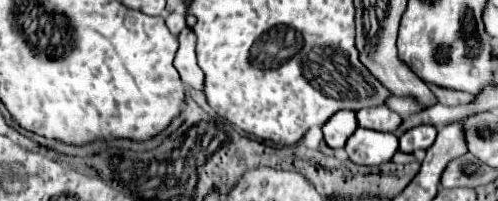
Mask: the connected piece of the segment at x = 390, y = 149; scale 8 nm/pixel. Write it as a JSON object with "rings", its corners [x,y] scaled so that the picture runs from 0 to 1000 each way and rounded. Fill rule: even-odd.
{"rings":[[[719,637],[695,706],[695,766],[711,816],[771,816],[799,746],[791,667]]]}

